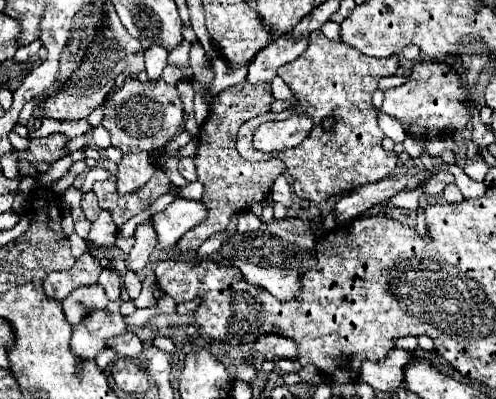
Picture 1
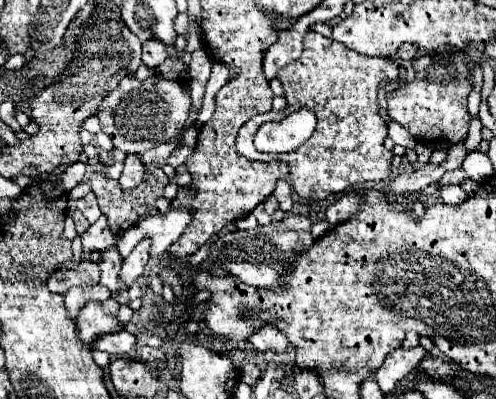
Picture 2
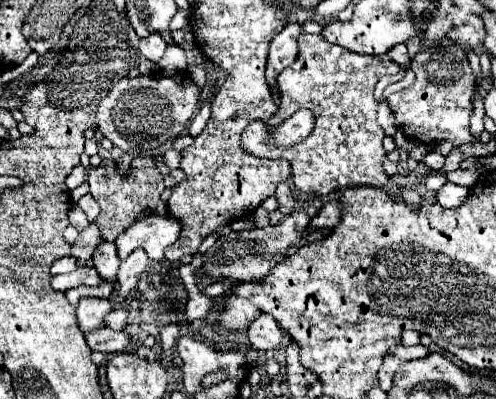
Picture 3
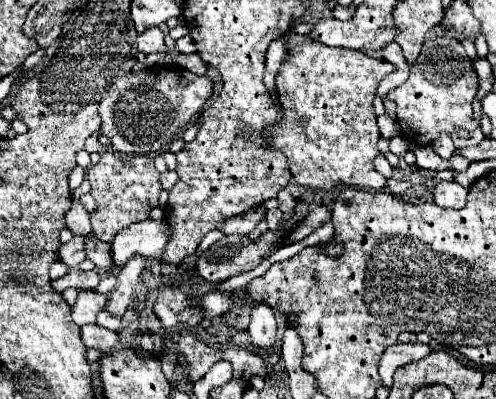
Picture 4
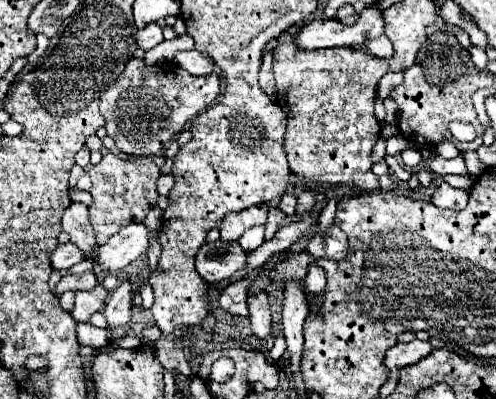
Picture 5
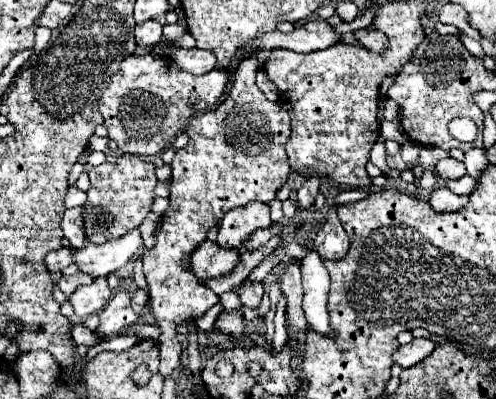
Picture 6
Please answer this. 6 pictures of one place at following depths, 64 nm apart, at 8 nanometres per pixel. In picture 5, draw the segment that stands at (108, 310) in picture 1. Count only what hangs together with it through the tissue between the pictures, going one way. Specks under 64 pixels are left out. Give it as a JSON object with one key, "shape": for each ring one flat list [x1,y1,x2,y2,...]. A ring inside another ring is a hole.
{"shape":[[98,282,92,290,78,290,76,292,76,300,74,300,74,310,72,310,72,318,76,322,88,322,90,316,98,310,104,308,104,300,108,296,108,290]]}

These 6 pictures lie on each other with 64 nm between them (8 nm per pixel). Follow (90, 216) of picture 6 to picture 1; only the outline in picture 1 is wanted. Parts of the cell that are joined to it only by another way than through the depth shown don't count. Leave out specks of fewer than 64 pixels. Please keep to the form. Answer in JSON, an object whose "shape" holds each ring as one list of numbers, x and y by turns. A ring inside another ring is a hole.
{"shape":[[156,168,154,176,146,185,124,196,118,194,115,182,105,180,94,184,100,208,110,211,117,228,132,216,146,210,158,196,166,194,168,190,170,190,170,180,162,168]]}

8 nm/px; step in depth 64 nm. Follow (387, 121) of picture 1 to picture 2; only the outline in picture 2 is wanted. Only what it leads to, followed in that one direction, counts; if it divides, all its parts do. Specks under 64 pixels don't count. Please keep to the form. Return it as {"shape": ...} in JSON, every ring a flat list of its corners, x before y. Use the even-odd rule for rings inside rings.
{"shape":[[390,120,387,124,388,136,394,141,396,145,401,145,406,149,414,149,417,140,400,124,394,120]]}

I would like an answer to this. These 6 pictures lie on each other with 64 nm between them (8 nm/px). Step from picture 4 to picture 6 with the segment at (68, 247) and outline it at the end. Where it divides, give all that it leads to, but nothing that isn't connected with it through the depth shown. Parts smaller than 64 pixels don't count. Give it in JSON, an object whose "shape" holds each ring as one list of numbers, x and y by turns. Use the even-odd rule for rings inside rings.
{"shape":[[60,248,60,250,54,250,50,252,46,258,44,258,44,264,46,264,46,270,50,274,56,274,58,270,66,268,72,264,72,250,70,248]]}

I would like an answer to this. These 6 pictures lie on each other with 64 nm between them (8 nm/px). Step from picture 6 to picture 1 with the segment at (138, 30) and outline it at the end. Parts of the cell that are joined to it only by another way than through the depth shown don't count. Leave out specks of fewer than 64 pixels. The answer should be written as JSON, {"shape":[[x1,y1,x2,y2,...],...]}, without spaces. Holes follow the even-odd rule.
{"shape":[[152,44,150,48,144,50,144,60,146,60,146,72,150,76,150,80,158,80,164,66,166,66,166,58,168,58,168,50,160,48,158,44]]}

